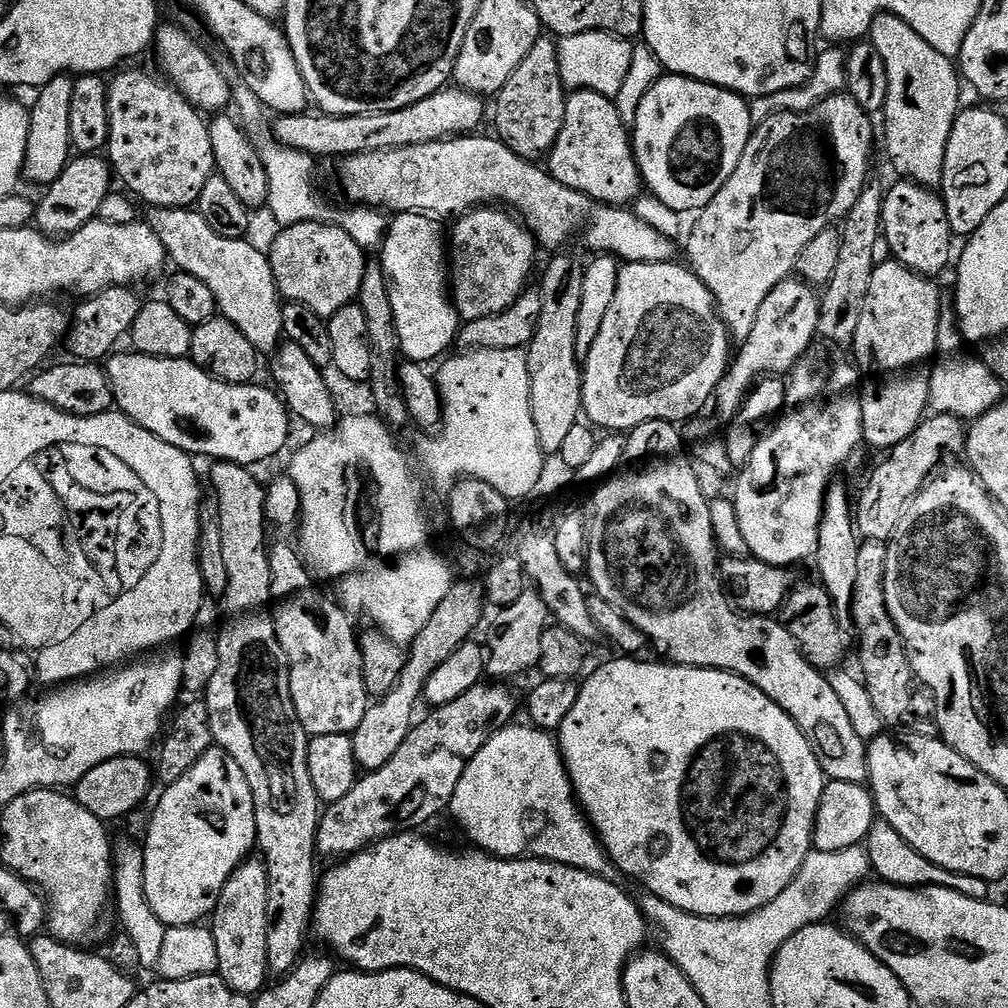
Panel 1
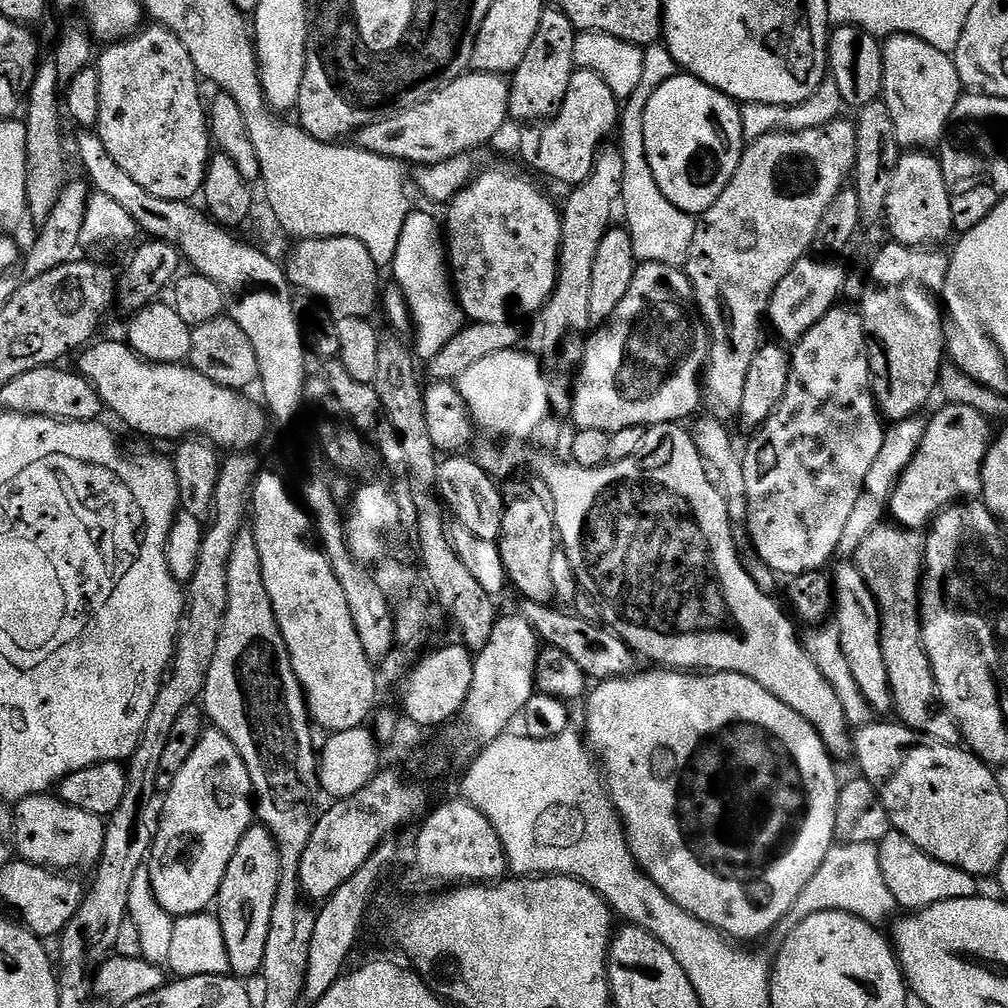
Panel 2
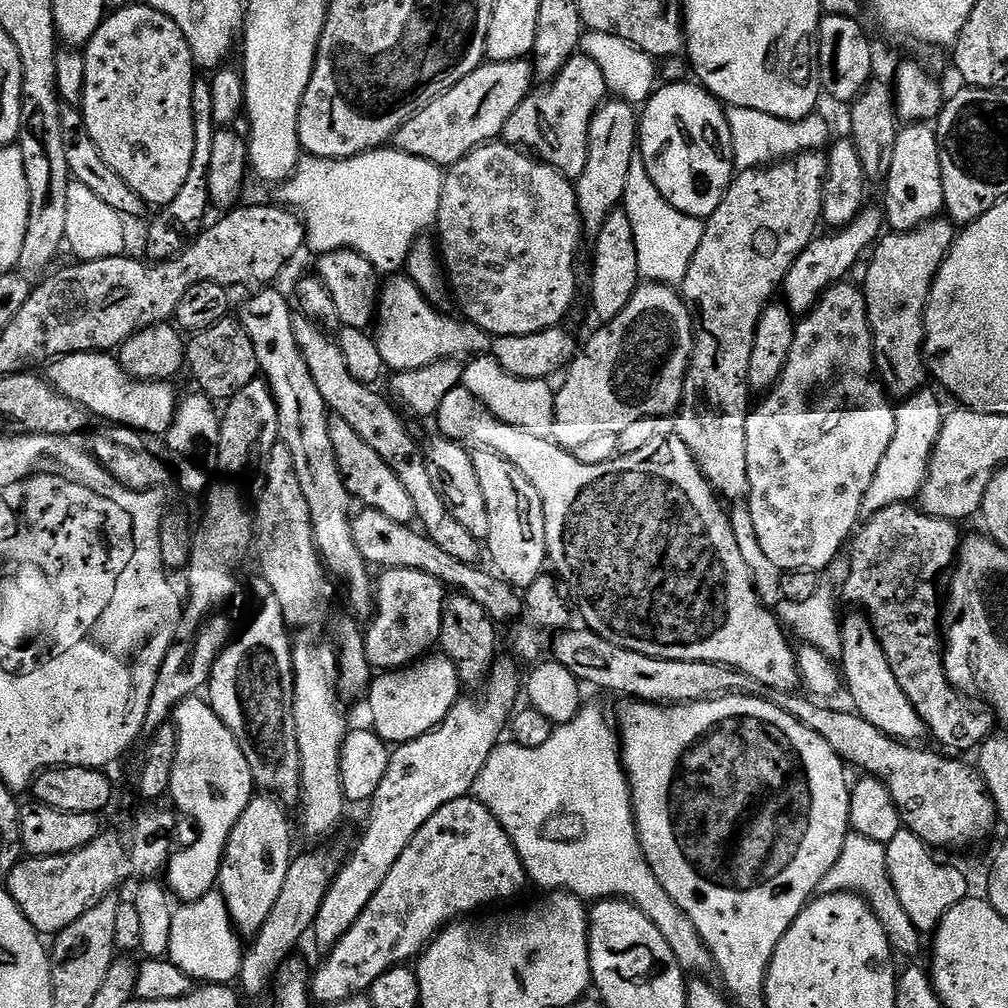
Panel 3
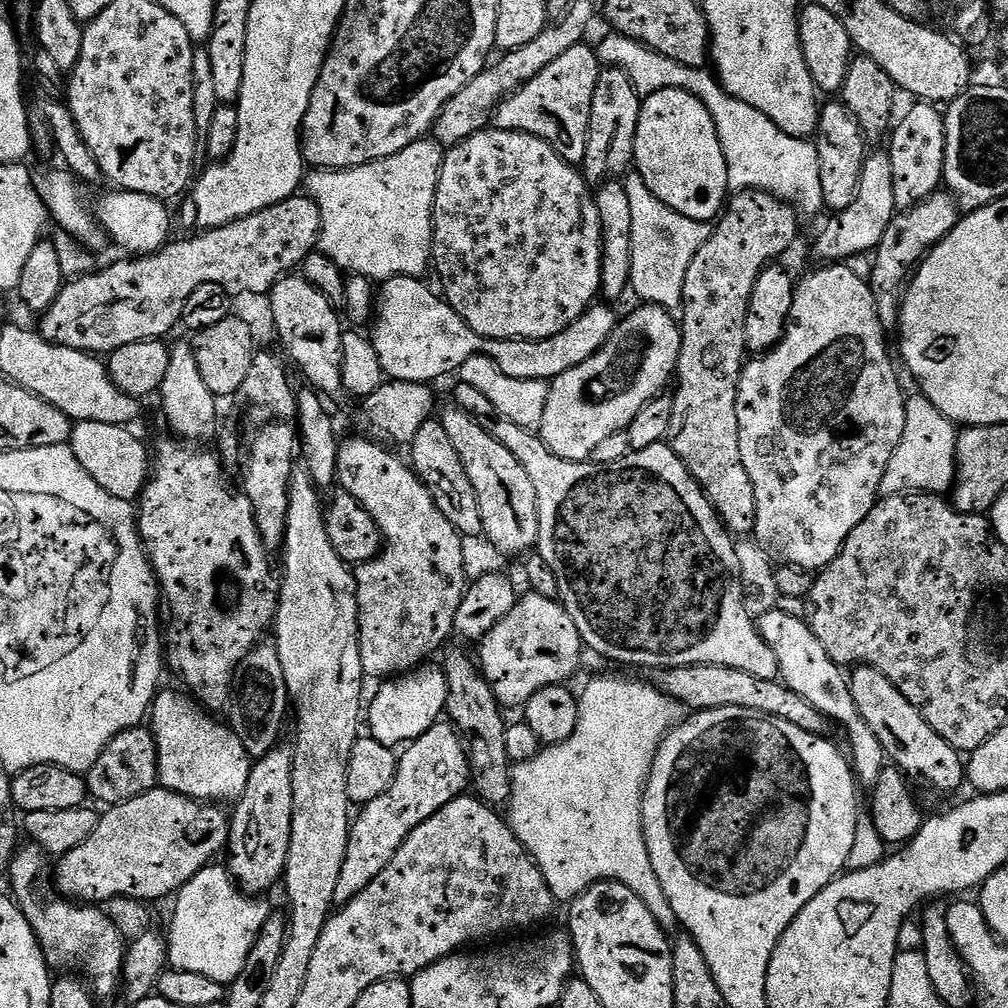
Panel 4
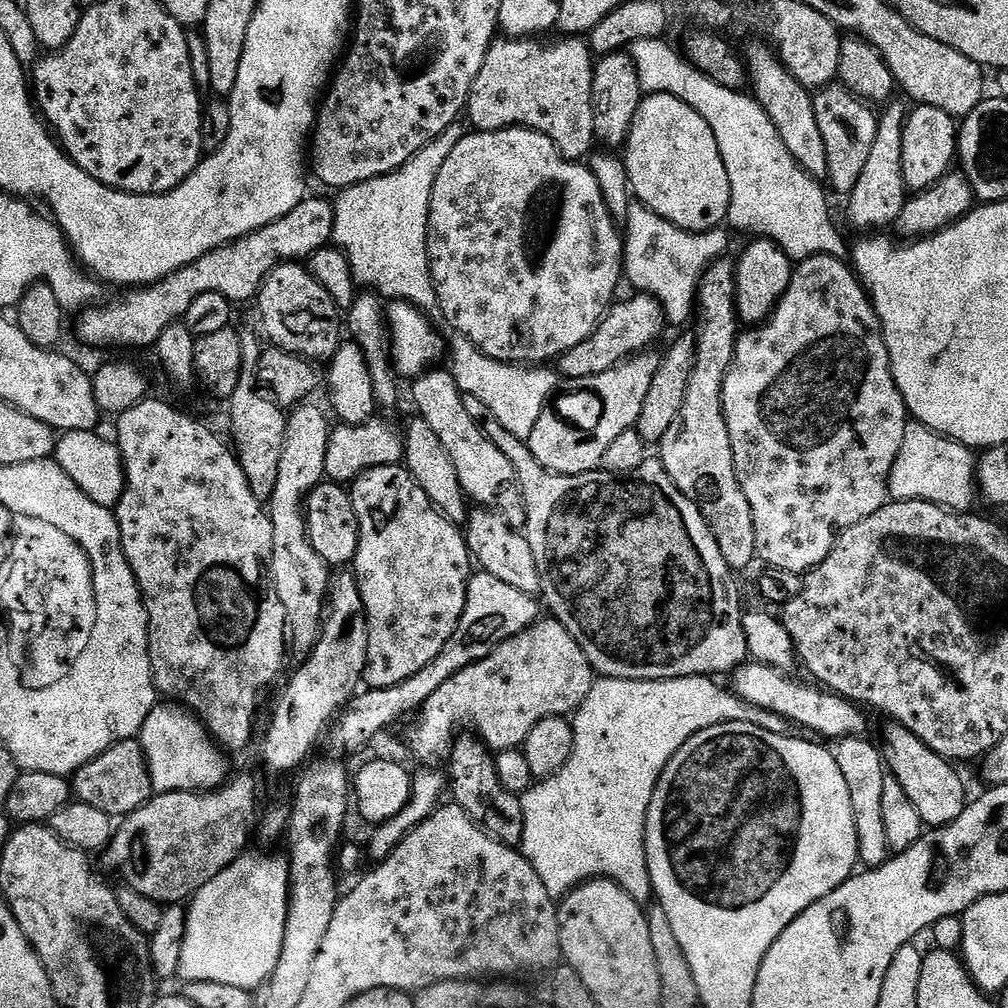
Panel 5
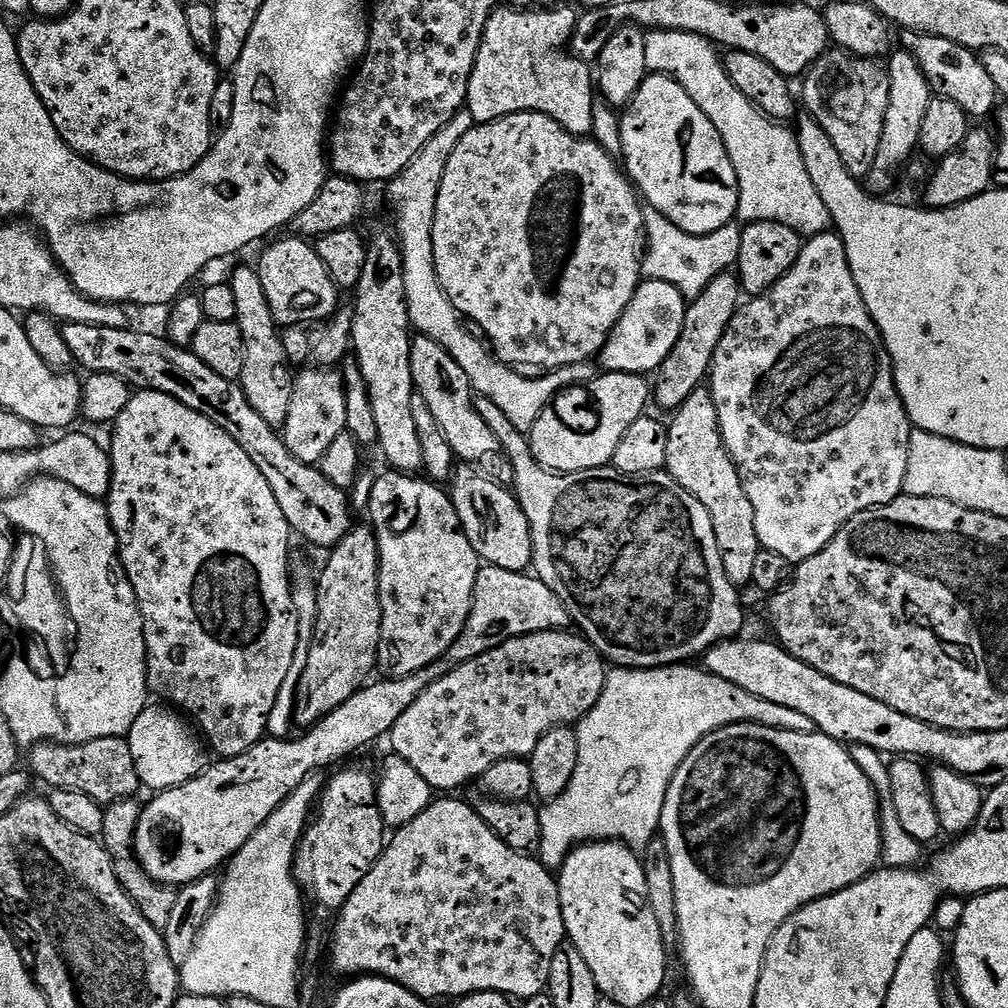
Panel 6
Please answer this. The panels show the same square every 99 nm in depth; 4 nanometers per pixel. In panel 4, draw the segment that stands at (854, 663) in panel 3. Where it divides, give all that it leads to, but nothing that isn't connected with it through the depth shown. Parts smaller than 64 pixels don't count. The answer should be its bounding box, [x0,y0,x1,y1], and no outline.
[850,666,966,792]

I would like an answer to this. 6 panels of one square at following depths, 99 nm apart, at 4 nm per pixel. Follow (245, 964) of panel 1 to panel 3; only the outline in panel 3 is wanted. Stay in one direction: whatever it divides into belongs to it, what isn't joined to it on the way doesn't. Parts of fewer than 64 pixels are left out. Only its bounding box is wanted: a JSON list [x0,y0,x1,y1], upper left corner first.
[218,794,294,938]

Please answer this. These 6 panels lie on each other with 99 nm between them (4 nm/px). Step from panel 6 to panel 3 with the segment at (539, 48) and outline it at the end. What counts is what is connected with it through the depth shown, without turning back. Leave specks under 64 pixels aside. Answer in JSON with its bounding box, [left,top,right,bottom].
[503,54,608,177]

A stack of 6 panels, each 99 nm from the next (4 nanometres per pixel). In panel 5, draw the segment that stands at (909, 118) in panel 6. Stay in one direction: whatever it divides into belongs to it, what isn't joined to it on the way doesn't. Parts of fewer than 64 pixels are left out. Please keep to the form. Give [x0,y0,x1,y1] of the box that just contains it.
[847,103,910,228]

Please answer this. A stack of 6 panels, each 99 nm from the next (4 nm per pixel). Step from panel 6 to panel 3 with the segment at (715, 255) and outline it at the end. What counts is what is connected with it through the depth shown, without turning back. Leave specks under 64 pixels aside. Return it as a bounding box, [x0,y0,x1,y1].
[622,154,704,286]

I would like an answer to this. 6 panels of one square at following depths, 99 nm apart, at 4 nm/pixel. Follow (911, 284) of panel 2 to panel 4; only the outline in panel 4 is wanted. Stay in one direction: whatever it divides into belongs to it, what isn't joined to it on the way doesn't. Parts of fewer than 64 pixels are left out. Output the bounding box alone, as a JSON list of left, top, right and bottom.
[870,190,962,330]

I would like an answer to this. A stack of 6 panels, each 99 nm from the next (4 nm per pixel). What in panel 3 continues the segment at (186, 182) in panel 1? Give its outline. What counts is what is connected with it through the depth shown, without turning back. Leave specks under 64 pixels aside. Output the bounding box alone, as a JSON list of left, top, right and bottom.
[79,2,198,206]

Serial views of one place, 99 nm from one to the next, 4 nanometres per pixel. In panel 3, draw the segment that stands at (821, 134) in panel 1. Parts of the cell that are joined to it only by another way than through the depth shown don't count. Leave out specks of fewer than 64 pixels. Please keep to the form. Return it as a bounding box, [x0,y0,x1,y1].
[674,150,828,502]

